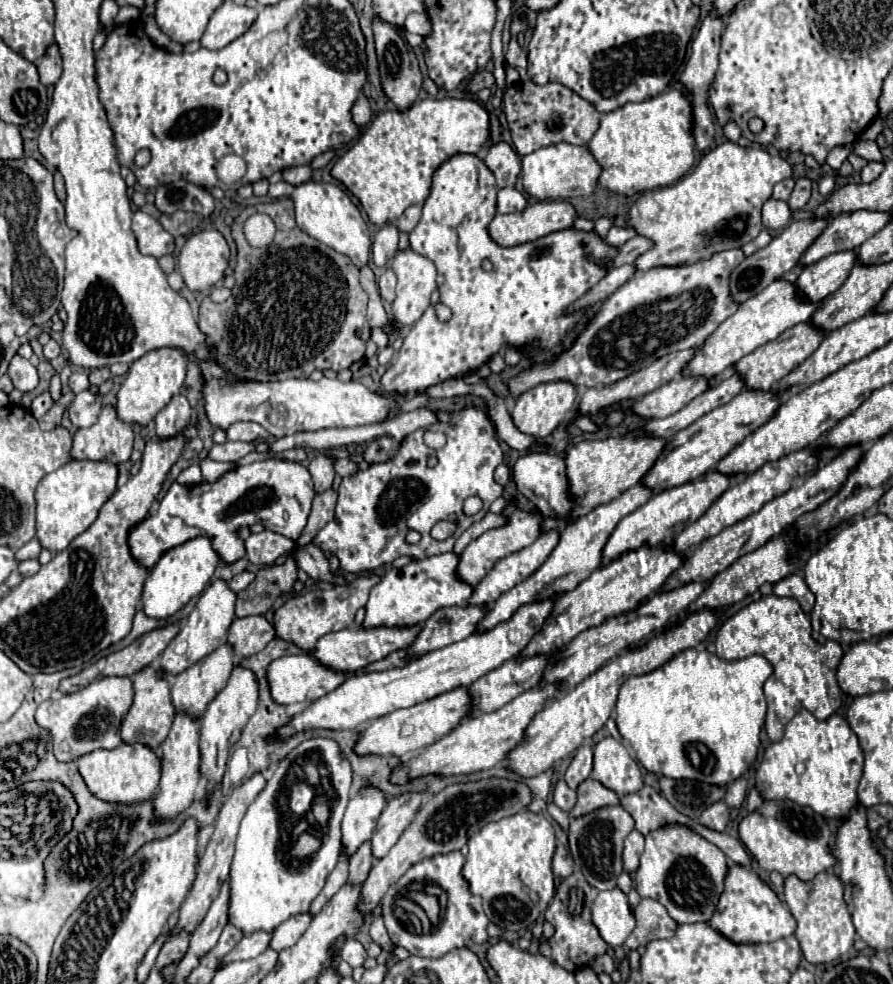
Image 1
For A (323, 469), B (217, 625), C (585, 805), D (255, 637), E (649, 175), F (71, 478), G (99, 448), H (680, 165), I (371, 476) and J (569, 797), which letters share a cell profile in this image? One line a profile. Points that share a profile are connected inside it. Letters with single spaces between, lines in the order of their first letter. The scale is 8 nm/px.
A
B
C
D
E H
F
G
I
J

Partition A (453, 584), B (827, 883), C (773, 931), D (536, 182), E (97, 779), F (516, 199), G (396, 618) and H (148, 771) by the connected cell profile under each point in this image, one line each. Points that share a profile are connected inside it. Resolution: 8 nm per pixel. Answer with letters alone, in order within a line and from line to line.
A G
B
C
D
E H
F

